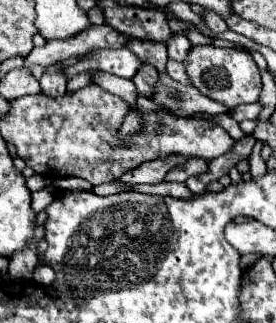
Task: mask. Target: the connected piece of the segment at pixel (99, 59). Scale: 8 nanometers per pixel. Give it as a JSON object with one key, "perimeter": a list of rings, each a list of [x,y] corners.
{"perimeter":[[[120,47],[120,49],[100,49],[100,51],[92,53],[88,59],[68,66],[65,74],[67,80],[70,80],[80,71],[98,69],[98,71],[106,71],[106,73],[112,73],[118,77],[132,79],[140,67],[142,67],[142,61],[130,49]]]}

